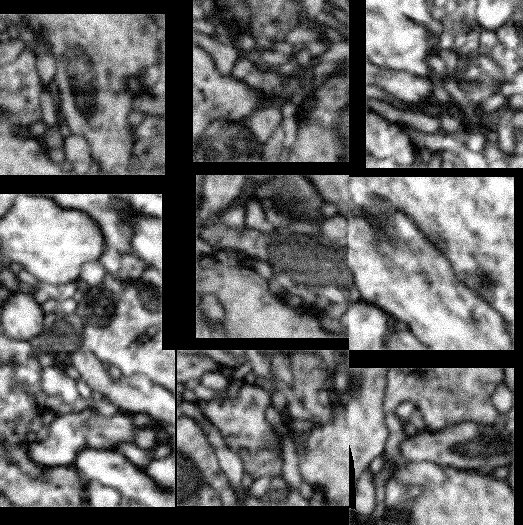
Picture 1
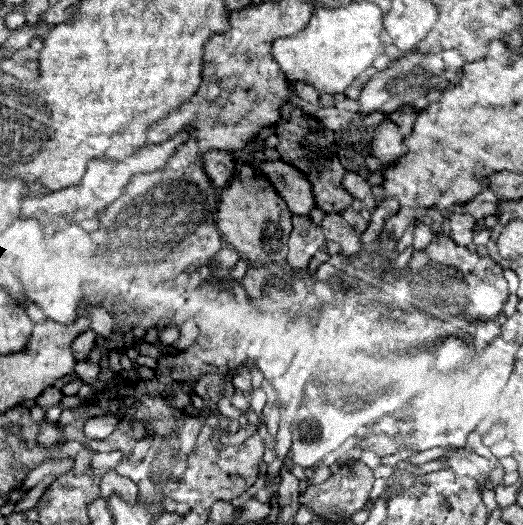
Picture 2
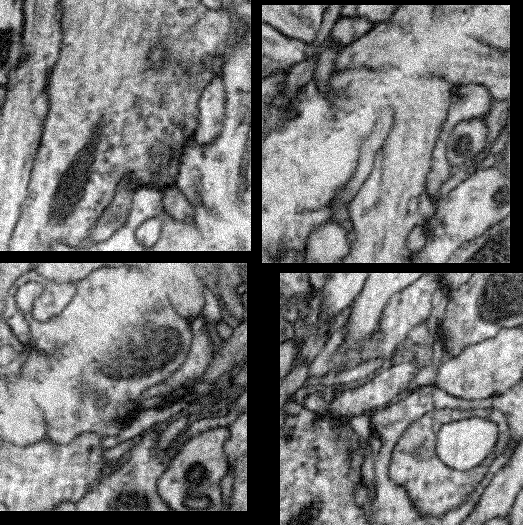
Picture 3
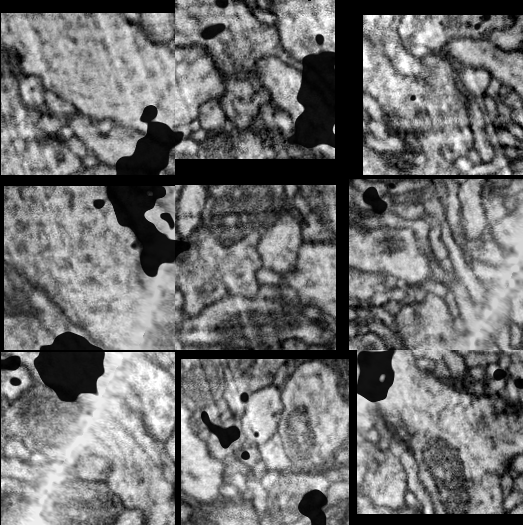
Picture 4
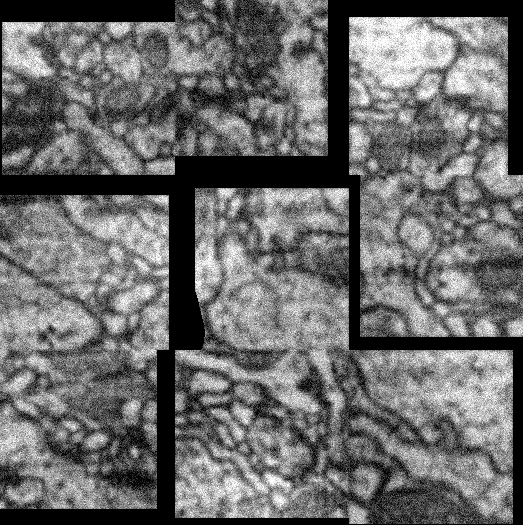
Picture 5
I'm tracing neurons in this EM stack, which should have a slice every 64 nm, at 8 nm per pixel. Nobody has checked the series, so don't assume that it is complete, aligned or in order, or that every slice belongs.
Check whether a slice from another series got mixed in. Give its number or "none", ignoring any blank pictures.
3

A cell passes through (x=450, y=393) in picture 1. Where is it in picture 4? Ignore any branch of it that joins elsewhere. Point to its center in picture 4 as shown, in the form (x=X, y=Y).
(x=218, y=261)

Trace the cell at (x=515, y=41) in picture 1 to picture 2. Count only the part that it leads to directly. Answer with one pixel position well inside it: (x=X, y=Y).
(x=308, y=238)

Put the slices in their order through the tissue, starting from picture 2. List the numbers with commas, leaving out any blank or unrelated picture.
2, 5, 4, 1

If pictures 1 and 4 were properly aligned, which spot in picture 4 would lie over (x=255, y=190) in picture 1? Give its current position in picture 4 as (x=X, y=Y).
(x=12, y=415)

